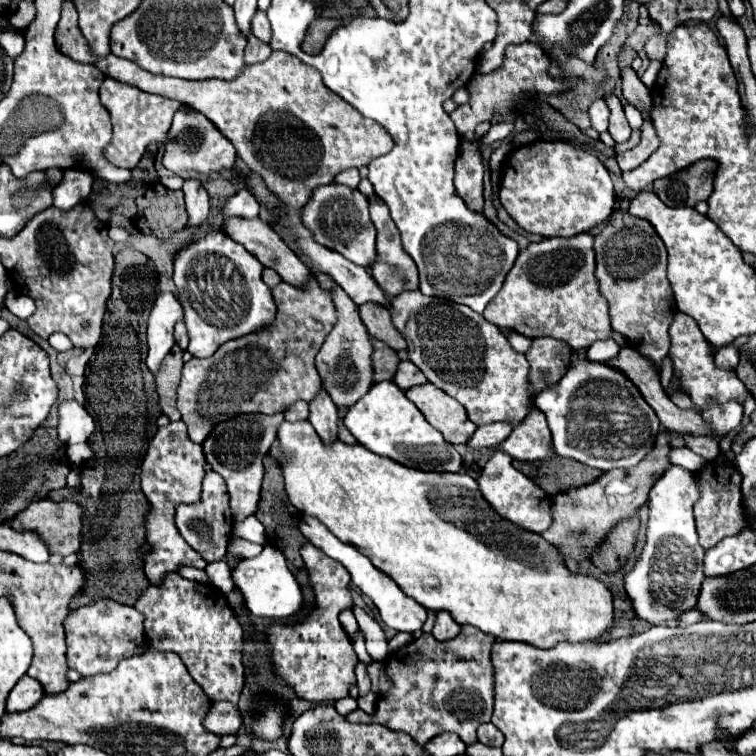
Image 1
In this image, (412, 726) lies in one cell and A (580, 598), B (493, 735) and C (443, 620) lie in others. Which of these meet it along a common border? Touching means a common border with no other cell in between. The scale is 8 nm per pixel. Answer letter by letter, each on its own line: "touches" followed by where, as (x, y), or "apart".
A: touches (480, 630)
B: touches (477, 728)
C: touches (448, 638)

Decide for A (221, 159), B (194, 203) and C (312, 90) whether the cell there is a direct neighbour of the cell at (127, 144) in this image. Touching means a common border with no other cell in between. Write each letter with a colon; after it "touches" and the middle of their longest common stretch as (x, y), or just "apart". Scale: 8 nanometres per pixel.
A: touches (169, 128)
B: apart
C: touches (144, 90)

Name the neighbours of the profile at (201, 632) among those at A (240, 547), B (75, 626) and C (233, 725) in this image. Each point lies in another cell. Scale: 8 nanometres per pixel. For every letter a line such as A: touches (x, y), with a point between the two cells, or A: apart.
A: apart
B: touches (142, 625)
C: touches (226, 701)

